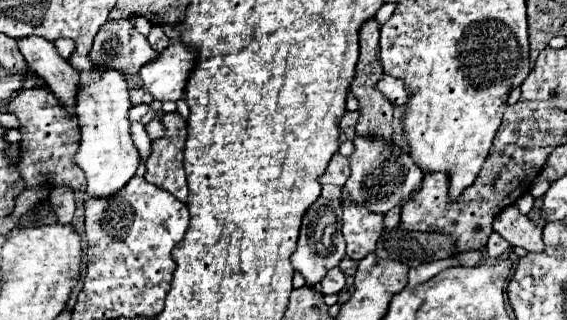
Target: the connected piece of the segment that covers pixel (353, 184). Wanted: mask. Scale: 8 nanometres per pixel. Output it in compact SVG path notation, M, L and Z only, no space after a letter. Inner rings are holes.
M355 138L355 152L349 156L351 176L341 188L341 204L363 204L369 212L385 214L391 208L395 208L399 202L403 202L411 190L423 180L423 172L419 166L411 162L407 156L407 148L401 144L395 144L393 148L387 148L387 144L379 144L379 140L363 140Z

